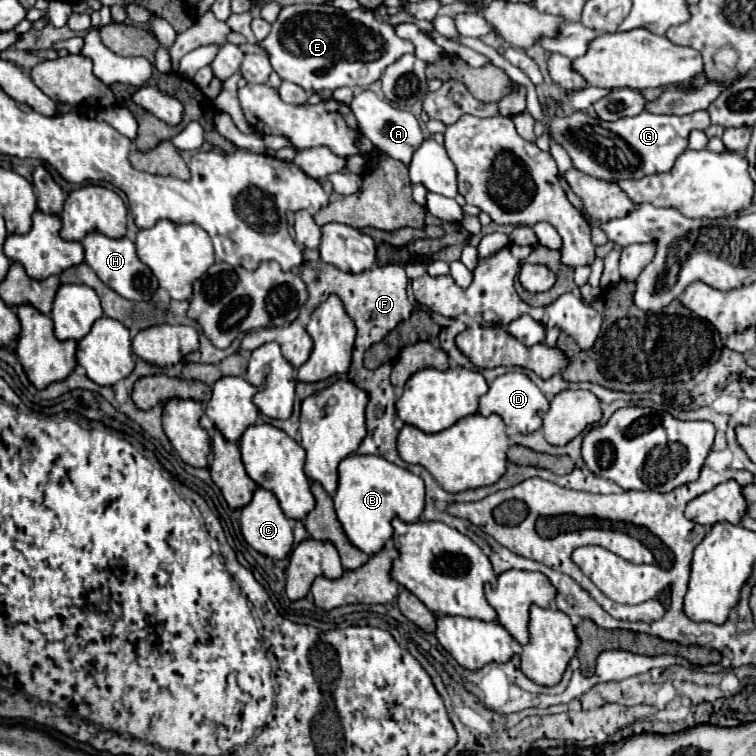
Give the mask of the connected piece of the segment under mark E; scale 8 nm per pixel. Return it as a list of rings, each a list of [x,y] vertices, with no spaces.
[[[287,5],[281,9],[277,21],[273,23],[271,33],[265,37],[265,41],[257,43],[265,53],[269,55],[269,61],[273,69],[279,73],[281,79],[301,85],[305,91],[335,91],[339,87],[363,87],[367,89],[371,83],[379,81],[385,67],[393,65],[397,59],[401,59],[407,53],[413,53],[413,43],[407,39],[399,39],[391,25],[379,23],[373,13],[365,7],[359,7],[355,11],[341,11],[335,7],[325,5]]]

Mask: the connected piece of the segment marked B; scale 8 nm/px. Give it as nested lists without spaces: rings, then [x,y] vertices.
[[[349,455],[339,463],[339,487],[333,495],[335,513],[349,541],[367,555],[379,553],[393,537],[393,517],[417,523],[425,505],[423,479],[377,455]]]

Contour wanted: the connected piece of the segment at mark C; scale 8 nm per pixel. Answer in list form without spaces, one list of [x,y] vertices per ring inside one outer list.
[[[257,489],[253,495],[253,501],[241,509],[241,533],[245,541],[259,553],[271,557],[271,559],[285,559],[293,547],[293,527],[289,519],[283,515],[277,497],[267,489]]]

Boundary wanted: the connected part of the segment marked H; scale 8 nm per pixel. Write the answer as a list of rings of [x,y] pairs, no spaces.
[[[89,233],[81,239],[81,245],[85,249],[85,263],[95,271],[95,275],[113,291],[117,291],[121,297],[129,301],[149,301],[157,291],[157,279],[151,273],[151,269],[139,261],[135,243],[127,237],[121,239],[109,239],[101,233]]]

